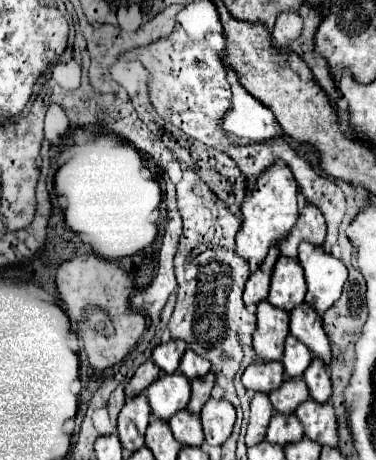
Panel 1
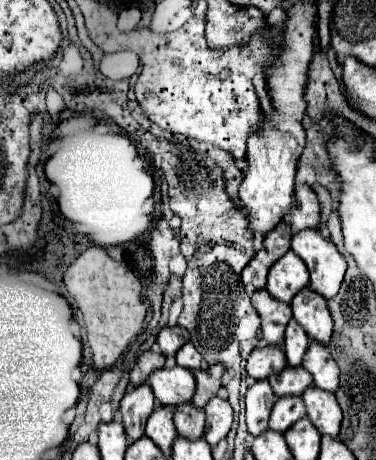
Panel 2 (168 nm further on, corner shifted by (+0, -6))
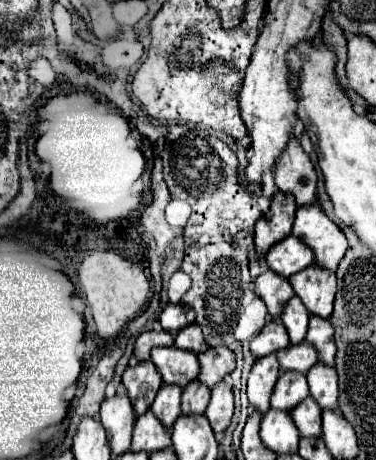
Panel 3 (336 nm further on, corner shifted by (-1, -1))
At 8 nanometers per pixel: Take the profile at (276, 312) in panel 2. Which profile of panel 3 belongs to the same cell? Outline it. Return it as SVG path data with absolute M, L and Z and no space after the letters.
M265 271L263 275L259 275L255 279L255 295L261 297L269 309L271 319L279 319L283 313L283 307L287 305L287 301L295 295L293 287L289 285L287 279L283 279L277 273Z

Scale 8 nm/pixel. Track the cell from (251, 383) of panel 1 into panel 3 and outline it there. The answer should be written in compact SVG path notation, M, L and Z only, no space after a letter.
M269 321L261 331L259 335L255 335L249 343L249 349L251 353L259 359L259 357L265 357L265 355L271 355L271 353L277 353L281 349L285 349L289 345L289 335L283 327L281 321Z

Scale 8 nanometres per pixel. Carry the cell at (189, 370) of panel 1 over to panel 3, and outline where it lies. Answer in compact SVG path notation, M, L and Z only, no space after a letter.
M197 323L181 329L175 337L175 347L183 349L183 351L191 351L191 353L203 353L203 335L201 335L201 329L197 327Z

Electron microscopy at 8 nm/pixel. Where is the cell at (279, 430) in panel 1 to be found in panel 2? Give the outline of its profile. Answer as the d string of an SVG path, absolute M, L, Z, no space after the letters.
M282 396L272 408L270 428L276 432L286 432L302 416L306 416L306 406L302 396Z

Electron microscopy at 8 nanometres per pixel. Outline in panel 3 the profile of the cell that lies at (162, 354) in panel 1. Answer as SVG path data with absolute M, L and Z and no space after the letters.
M167 305L159 317L159 323L165 331L173 331L173 335L177 331L181 331L183 327L189 327L191 323L195 323L195 313L191 307L187 305Z

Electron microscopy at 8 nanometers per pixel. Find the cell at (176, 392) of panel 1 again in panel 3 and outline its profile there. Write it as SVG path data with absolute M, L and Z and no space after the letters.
M155 347L151 351L151 361L167 385L187 387L199 375L199 361L191 351L179 351L177 347Z

